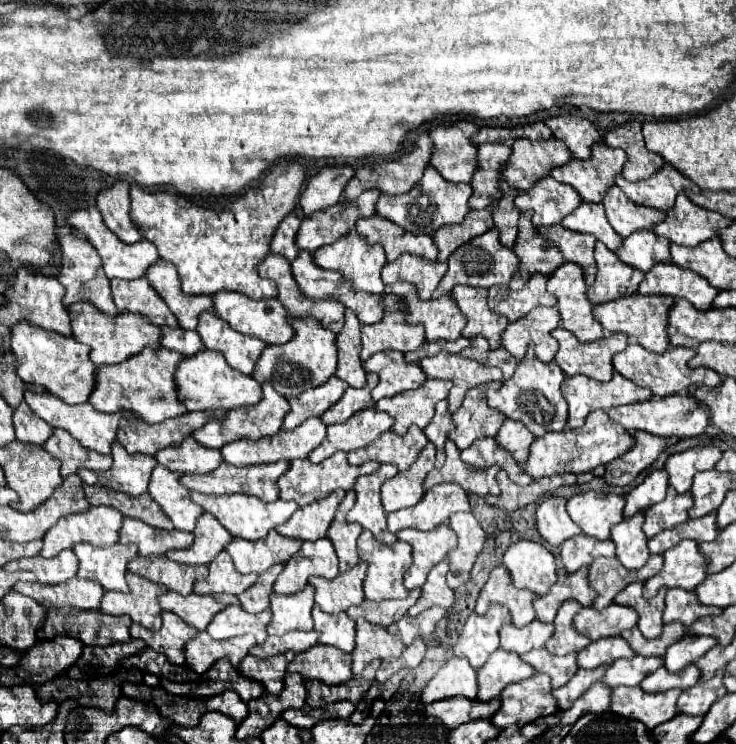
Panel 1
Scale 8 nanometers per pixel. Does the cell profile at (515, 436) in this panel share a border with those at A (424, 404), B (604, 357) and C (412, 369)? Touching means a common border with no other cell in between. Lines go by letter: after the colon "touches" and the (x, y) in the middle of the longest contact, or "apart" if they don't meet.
A: apart
B: apart
C: apart

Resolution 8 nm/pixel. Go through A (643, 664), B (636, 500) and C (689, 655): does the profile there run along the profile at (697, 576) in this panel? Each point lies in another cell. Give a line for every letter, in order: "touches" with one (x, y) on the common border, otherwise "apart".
A: apart
B: apart
C: apart

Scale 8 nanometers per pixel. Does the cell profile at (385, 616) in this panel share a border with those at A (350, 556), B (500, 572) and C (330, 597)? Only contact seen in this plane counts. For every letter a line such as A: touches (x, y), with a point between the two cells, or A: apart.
A: apart
B: apart
C: touches (355, 605)

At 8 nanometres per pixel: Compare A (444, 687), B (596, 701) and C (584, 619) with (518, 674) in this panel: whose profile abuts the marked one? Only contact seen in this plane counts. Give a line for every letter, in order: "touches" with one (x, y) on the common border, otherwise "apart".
A: touches (477, 683)
B: apart
C: apart

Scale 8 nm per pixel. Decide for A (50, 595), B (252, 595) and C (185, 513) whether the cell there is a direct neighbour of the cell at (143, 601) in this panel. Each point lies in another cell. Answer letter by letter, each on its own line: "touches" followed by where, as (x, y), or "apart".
A: touches (101, 599)
B: apart
C: apart

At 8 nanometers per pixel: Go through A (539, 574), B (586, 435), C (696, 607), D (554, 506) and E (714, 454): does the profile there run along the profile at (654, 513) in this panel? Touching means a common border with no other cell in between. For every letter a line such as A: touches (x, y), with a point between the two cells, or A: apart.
A: apart
B: apart
C: apart
D: apart
E: touches (677, 491)

